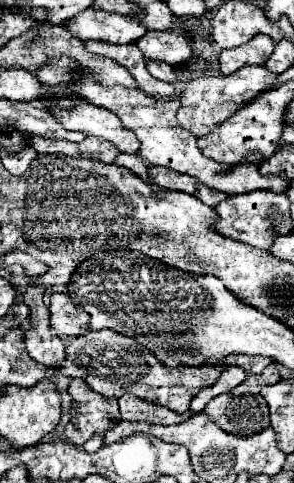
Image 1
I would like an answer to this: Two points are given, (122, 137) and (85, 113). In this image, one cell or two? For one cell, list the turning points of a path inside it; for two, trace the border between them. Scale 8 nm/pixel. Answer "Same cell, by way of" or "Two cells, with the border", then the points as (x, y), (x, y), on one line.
Same cell, by way of (112, 133)

